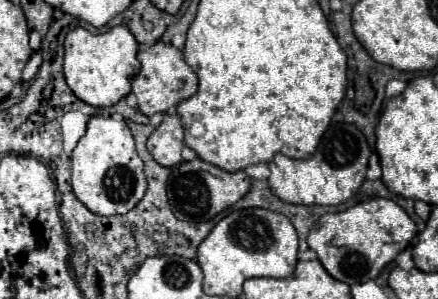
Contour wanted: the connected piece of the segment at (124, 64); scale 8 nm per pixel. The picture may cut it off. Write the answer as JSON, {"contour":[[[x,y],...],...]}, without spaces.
{"contour":[[[115,26],[109,32],[92,34],[85,28],[73,28],[65,38],[65,80],[73,94],[91,106],[113,106],[131,92],[131,80],[139,74],[137,40],[127,26]]]}

